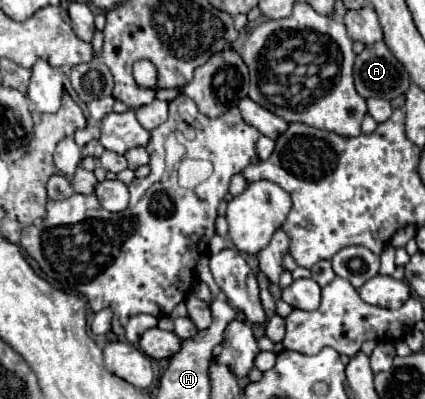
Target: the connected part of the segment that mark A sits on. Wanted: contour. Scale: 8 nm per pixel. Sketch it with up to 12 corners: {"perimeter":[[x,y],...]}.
{"perimeter":[[383,41],[353,65],[363,99],[395,99],[409,73]]}

